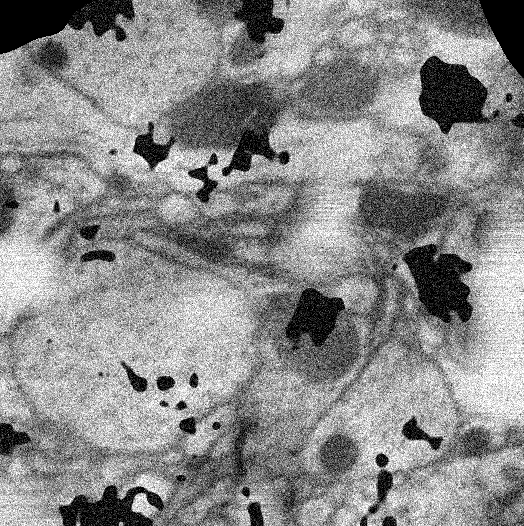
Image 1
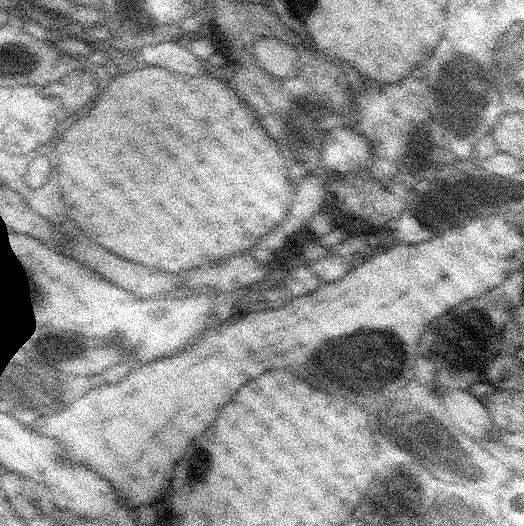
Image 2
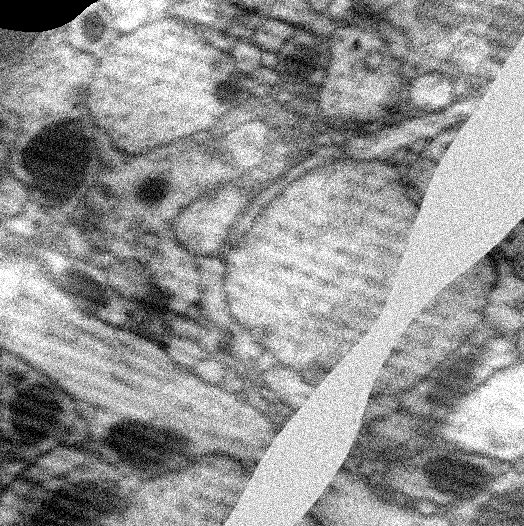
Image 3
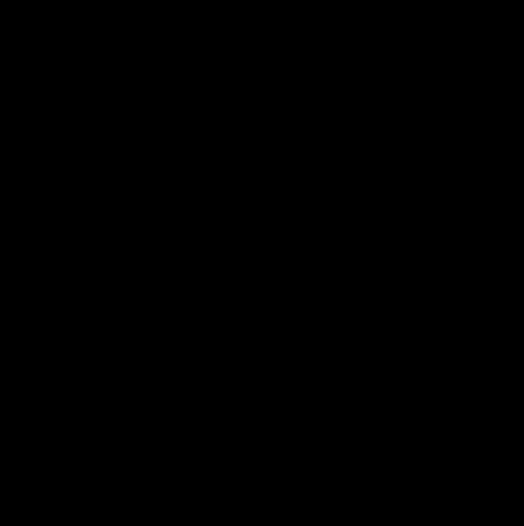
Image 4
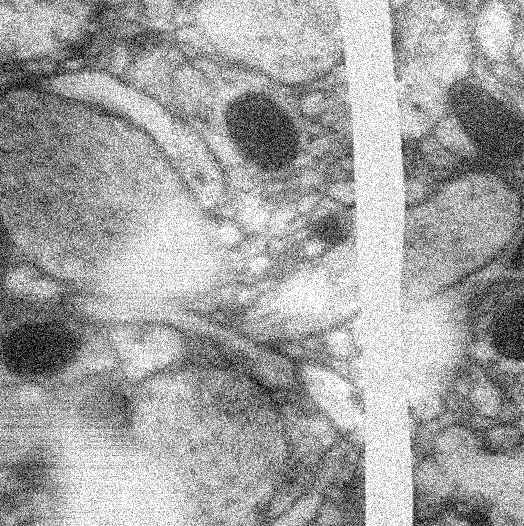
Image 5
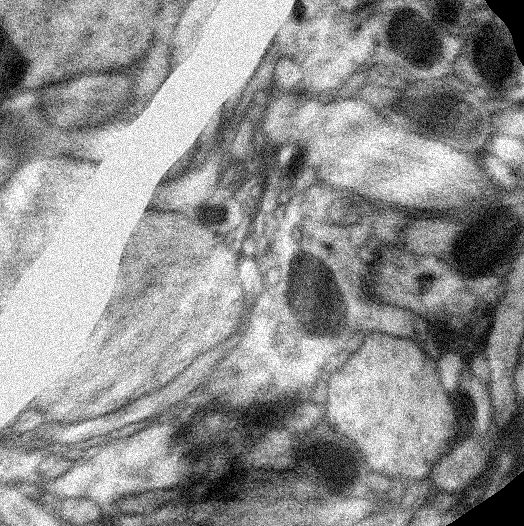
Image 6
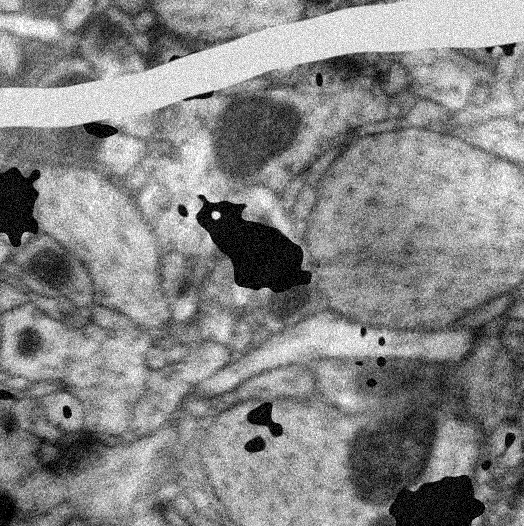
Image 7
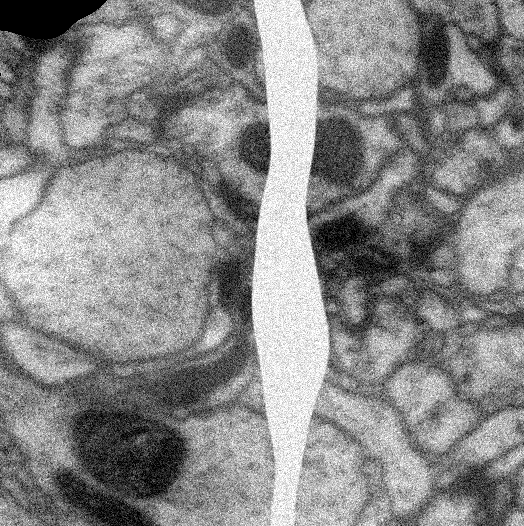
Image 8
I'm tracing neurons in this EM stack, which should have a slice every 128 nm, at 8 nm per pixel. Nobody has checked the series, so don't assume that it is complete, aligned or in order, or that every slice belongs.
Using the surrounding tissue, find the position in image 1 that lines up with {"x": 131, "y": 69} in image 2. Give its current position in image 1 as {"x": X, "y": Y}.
{"x": 133, "y": 455}

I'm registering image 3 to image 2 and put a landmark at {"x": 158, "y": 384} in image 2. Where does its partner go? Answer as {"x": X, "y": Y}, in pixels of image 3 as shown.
{"x": 387, "y": 514}

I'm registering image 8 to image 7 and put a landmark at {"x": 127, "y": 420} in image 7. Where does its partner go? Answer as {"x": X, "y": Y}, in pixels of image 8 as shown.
{"x": 448, "y": 447}

